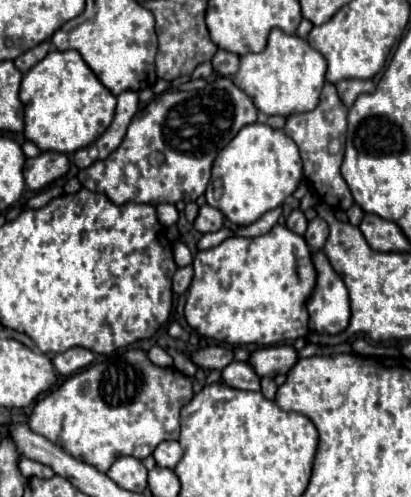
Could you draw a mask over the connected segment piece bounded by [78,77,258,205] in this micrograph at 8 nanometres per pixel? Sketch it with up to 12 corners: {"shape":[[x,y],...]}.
{"shape":[[228,77],[166,91],[78,173],[116,205],[196,201],[258,111]]}

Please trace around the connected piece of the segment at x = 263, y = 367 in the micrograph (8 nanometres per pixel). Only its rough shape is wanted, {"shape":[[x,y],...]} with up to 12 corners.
{"shape":[[292,345],[258,349],[250,365],[260,377],[288,373],[298,361]]}

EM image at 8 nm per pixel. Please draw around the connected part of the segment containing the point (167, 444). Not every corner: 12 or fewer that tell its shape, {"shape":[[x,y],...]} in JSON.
{"shape":[[164,441],[156,447],[158,467],[174,469],[182,459],[178,441]]}

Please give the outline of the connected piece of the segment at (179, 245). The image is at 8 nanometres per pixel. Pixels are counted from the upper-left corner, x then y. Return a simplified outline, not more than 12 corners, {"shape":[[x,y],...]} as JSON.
{"shape":[[180,240],[174,244],[178,267],[192,264],[193,256]]}

